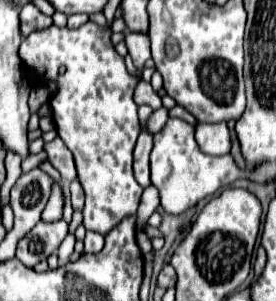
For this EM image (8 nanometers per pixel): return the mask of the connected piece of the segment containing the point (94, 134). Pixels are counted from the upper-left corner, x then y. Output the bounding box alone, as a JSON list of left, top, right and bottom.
[18,21,144,235]

